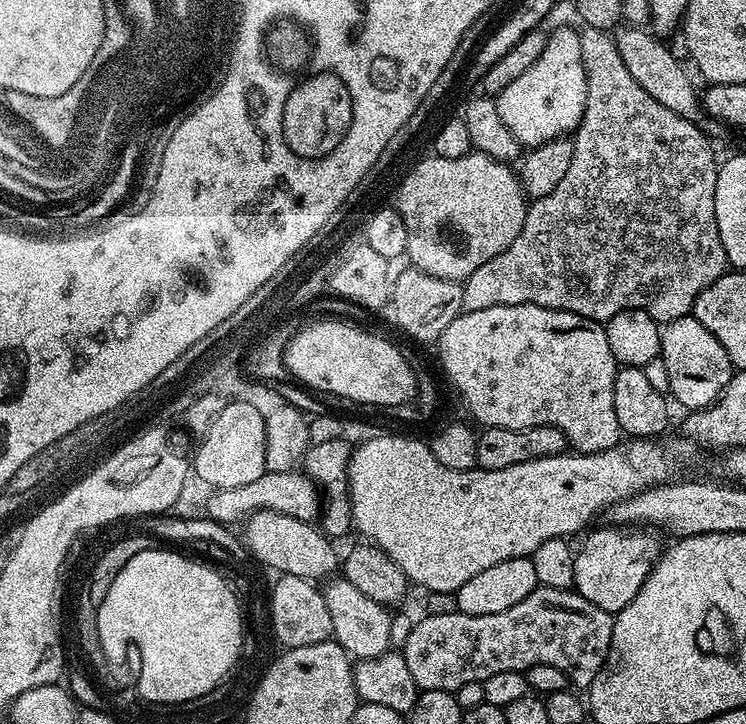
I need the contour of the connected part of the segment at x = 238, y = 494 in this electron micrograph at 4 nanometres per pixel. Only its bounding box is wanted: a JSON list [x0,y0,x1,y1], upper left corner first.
[203,471,322,526]

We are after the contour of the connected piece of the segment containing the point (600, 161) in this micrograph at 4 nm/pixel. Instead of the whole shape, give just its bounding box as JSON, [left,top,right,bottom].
[462,26,730,326]

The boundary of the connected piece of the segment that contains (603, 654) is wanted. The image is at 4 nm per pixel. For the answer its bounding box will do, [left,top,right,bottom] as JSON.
[402,586,613,694]

